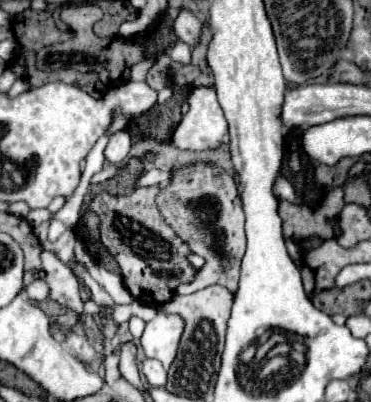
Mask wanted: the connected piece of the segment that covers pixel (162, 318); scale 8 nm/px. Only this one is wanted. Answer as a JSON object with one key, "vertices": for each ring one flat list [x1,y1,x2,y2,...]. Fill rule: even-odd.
{"vertices":[[157,313,157,317,147,323,141,335,141,345,145,355,151,359,159,359,167,369,175,359,181,333,183,333,181,317]]}

